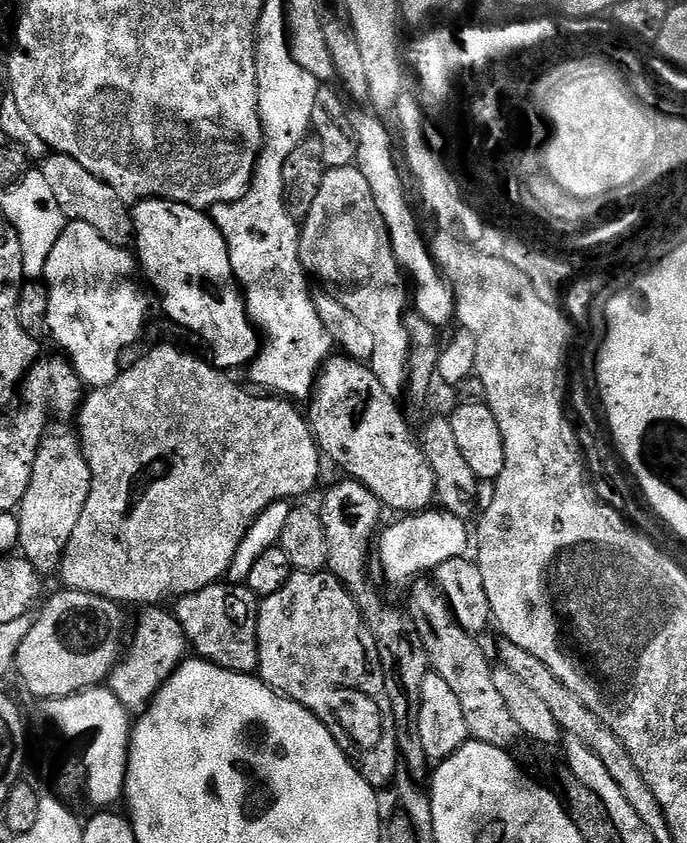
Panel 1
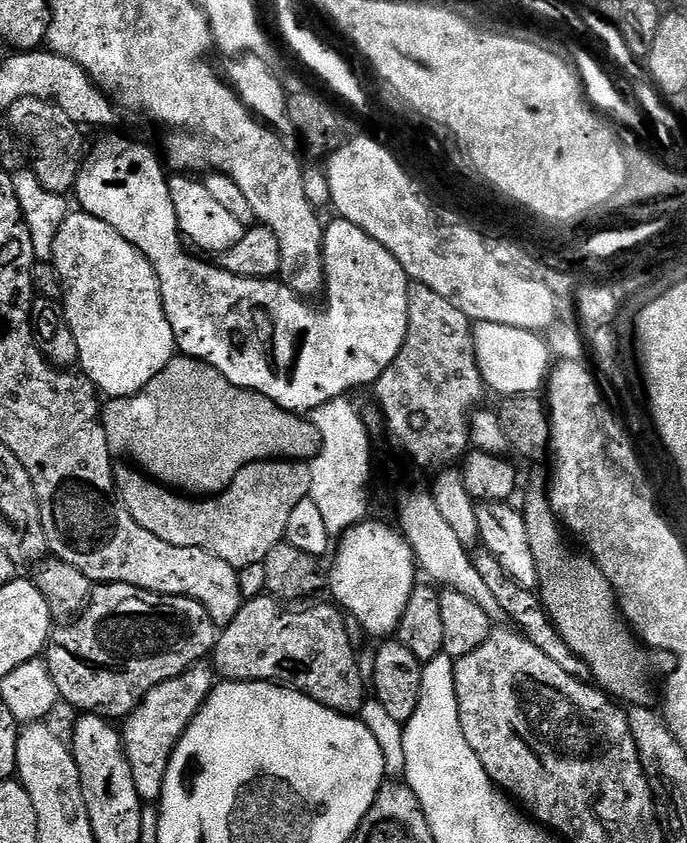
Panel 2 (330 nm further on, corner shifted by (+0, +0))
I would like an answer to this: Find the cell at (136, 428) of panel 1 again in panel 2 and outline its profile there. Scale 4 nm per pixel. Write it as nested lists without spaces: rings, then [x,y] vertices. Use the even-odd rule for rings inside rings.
[[[264,460],[260,464],[246,466],[230,482],[225,492],[215,498],[189,498],[174,492],[163,484],[157,484],[151,476],[144,475],[139,468],[128,462],[115,465],[116,493],[126,506],[130,518],[142,526],[142,530],[150,530],[162,542],[170,542],[170,546],[194,546],[198,550],[206,550],[206,554],[214,554],[214,558],[222,558],[222,562],[230,562],[236,569],[263,564],[264,560],[284,540],[286,522],[290,522],[290,514],[298,502],[310,497],[312,470],[307,463],[299,460]]]

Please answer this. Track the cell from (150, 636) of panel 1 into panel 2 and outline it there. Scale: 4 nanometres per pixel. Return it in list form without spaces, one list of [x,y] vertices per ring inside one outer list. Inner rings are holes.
[[[207,663],[196,664],[178,674],[178,678],[154,686],[154,690],[147,692],[140,705],[123,721],[124,753],[130,762],[130,774],[134,774],[134,790],[138,790],[141,801],[156,802],[163,796],[166,766],[170,766],[170,758],[182,734],[186,734],[190,722],[198,710],[202,710],[217,683],[217,673]]]

